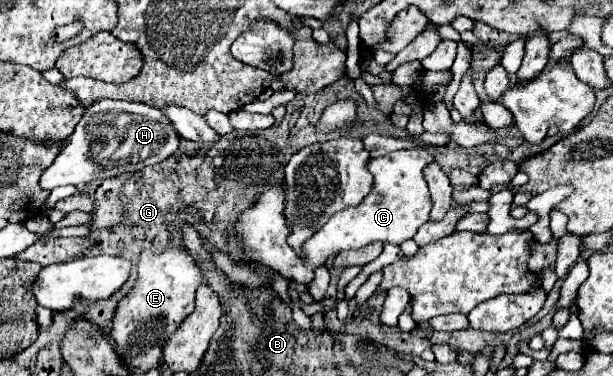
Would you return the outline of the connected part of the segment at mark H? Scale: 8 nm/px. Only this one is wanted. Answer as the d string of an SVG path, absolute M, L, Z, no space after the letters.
M100 99L86 107L68 143L60 149L54 163L42 173L40 187L84 185L94 179L106 179L122 173L134 173L148 165L168 159L178 147L178 133L158 107L146 103Z

